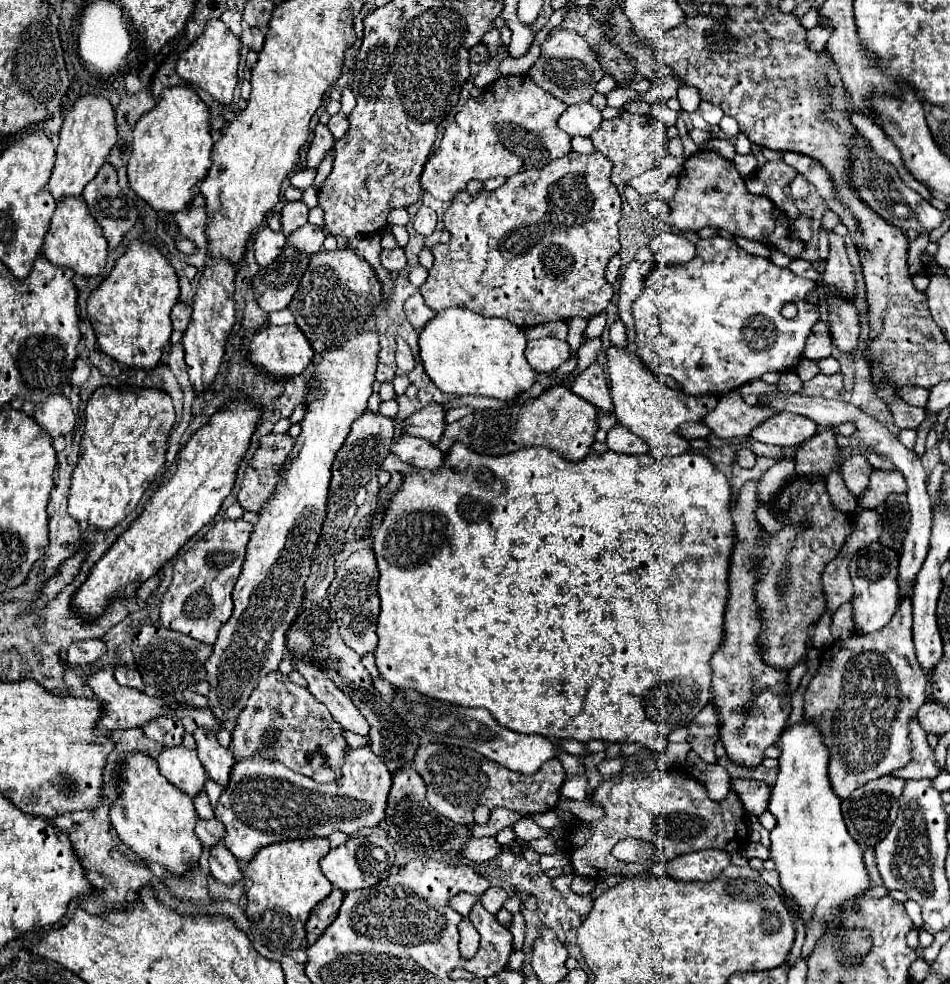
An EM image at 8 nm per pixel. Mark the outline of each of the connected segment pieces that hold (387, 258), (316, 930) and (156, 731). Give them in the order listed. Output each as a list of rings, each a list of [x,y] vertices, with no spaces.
[[[391,248],[391,250],[383,250],[381,252],[381,264],[389,270],[389,272],[399,272],[405,268],[407,258],[405,252],[401,248]]]
[[[335,888],[325,900],[321,900],[321,902],[313,908],[313,912],[309,914],[309,920],[307,920],[307,924],[305,924],[307,936],[313,938],[313,934],[315,934],[315,936],[321,936],[321,934],[323,934],[325,926],[329,926],[329,922],[333,922],[333,918],[337,916],[337,910],[339,910],[343,898],[345,898],[345,892],[341,892],[341,890]]]
[[[161,716],[161,718],[153,718],[151,722],[147,722],[145,726],[141,726],[143,734],[155,742],[159,742],[161,746],[169,748],[169,746],[177,746],[183,740],[183,724],[173,718],[173,716]]]

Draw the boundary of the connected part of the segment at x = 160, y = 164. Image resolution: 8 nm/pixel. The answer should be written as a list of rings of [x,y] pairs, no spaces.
[[[189,86],[165,88],[155,108],[143,114],[133,128],[133,152],[127,164],[129,186],[153,210],[183,210],[199,194],[199,186],[211,168],[211,148],[205,102]]]

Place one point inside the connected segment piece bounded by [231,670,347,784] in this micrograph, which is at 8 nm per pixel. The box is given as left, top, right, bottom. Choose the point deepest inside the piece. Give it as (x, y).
(309, 741)

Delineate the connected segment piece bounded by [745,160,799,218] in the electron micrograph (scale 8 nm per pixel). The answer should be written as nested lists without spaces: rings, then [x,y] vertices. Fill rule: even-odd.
[[[775,160],[775,162],[765,162],[763,166],[757,168],[757,172],[747,178],[747,190],[751,194],[767,196],[771,202],[775,202],[787,216],[797,218],[799,210],[793,206],[793,202],[787,202],[785,186],[797,176],[797,170],[793,166],[785,166],[785,162]]]

